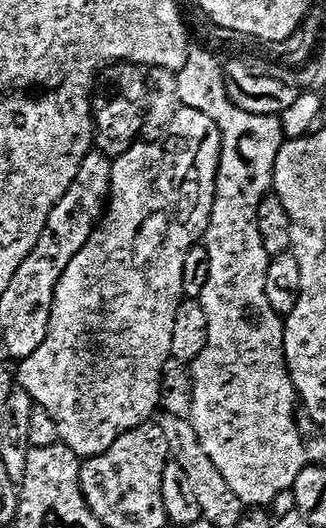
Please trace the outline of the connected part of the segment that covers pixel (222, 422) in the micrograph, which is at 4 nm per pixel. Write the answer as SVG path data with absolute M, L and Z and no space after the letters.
M192 45L188 49L185 64L177 71L177 92L182 105L197 108L197 112L205 112L213 119L219 129L217 135L219 166L215 170L215 199L213 200L213 208L205 231L205 245L209 252L209 276L205 280L205 288L198 296L199 303L205 308L205 316L207 317L207 339L205 340L205 348L201 348L201 352L189 366L191 383L193 384L193 404L191 405L190 421L196 430L201 448L205 450L209 460L213 460L213 464L217 466L217 472L221 472L221 476L225 476L225 484L229 484L229 488L233 488L233 492L237 492L237 496L248 507L263 508L271 503L273 496L277 496L277 492L290 490L293 480L297 480L297 472L301 472L301 468L308 465L309 462L304 437L299 436L299 430L295 427L297 395L295 386L292 384L287 371L287 362L283 359L283 318L276 314L273 308L269 308L269 300L265 300L265 268L269 256L261 244L261 232L257 232L257 220L255 219L257 204L261 201L263 195L272 189L271 173L273 172L273 164L280 144L285 141L285 133L283 134L283 126L279 123L280 119L276 115L250 114L231 102L223 83L223 68L220 59L215 59L209 51L202 50L199 46Z

